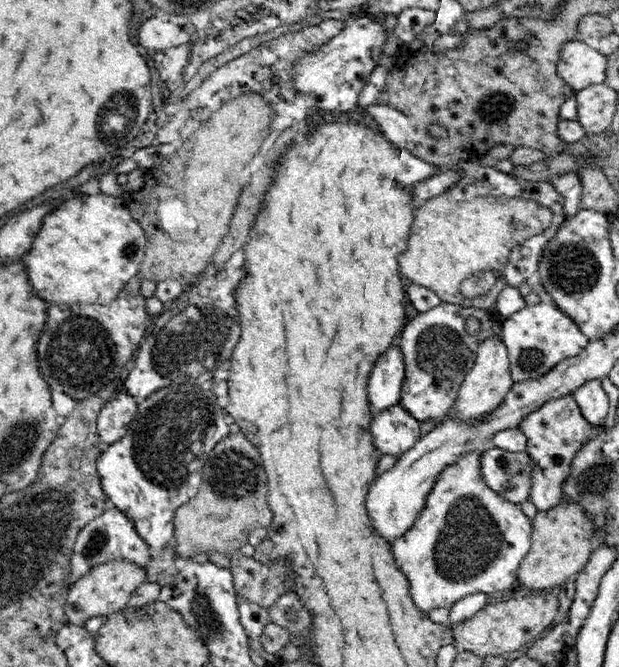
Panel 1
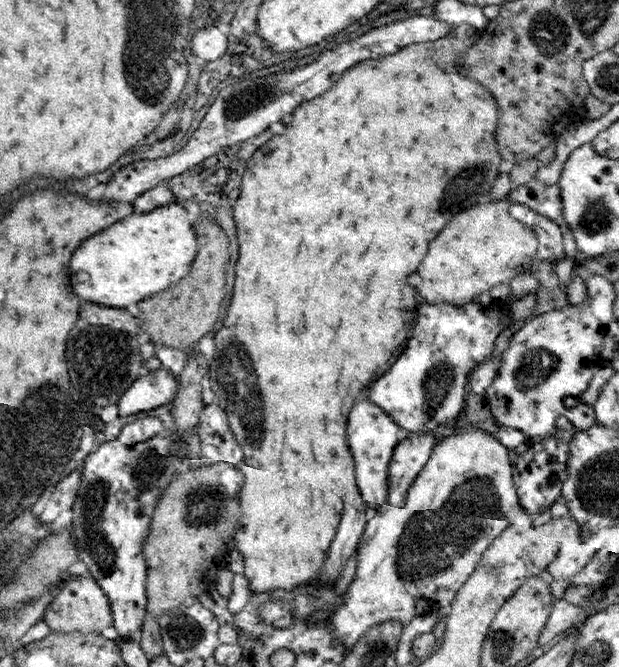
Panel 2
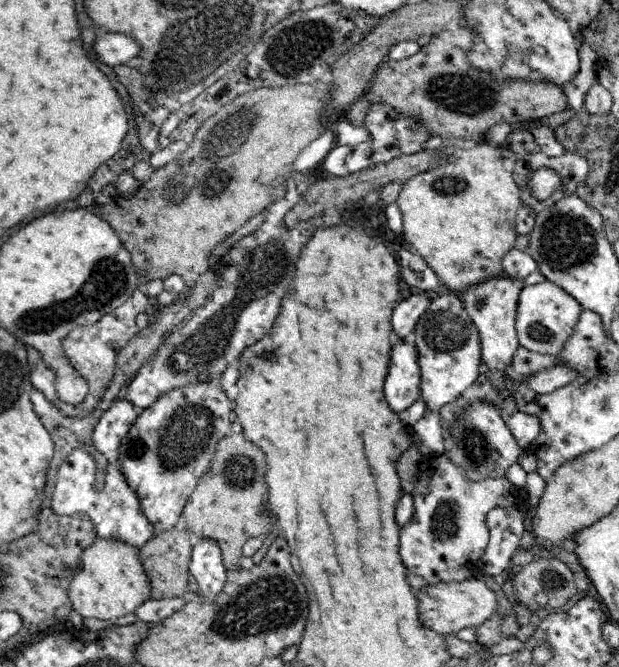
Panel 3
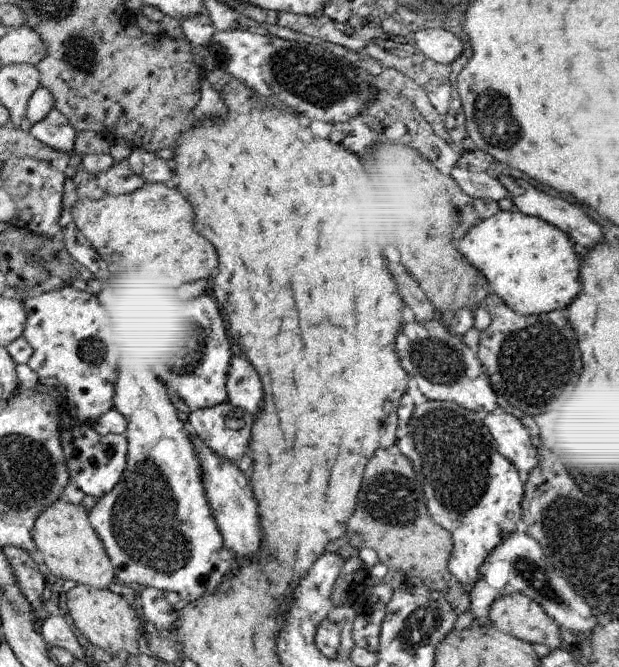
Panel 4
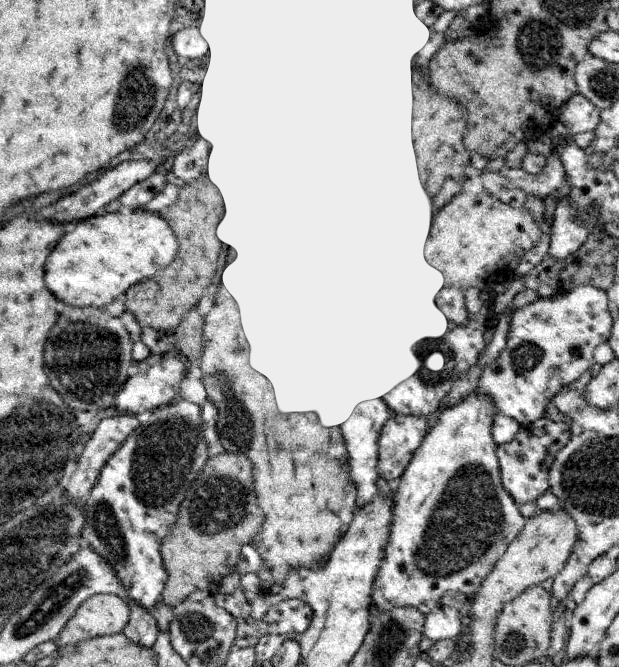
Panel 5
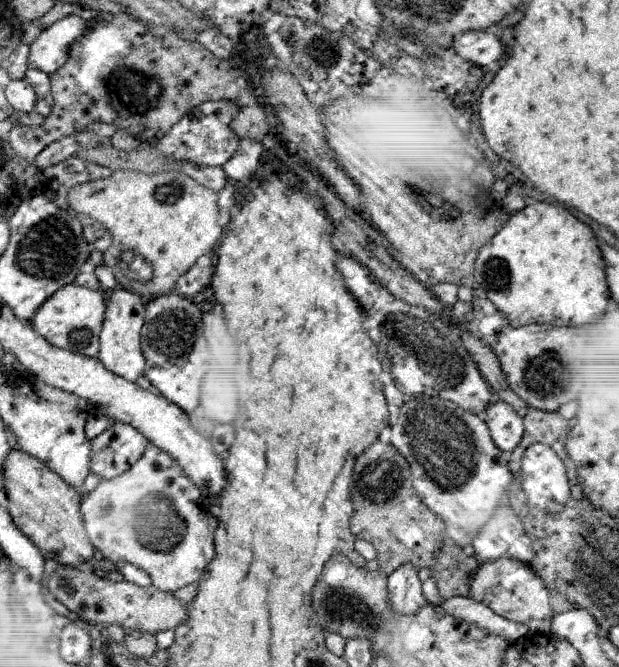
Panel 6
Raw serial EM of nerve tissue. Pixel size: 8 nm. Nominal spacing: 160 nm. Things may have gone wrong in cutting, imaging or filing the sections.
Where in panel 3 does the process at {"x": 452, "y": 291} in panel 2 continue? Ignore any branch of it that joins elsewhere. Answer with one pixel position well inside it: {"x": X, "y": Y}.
{"x": 459, "y": 218}

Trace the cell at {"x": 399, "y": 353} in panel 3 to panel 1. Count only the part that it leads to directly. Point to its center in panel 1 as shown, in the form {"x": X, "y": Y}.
{"x": 393, "y": 432}

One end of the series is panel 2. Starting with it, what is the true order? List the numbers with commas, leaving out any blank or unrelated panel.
2, 5, 4, 1, 6, 3

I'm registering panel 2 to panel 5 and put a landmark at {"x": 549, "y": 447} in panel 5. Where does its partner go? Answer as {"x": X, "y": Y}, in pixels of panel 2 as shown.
{"x": 560, "y": 450}

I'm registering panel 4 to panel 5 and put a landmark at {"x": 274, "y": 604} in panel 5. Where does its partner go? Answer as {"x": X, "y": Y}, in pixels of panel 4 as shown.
{"x": 344, "y": 604}

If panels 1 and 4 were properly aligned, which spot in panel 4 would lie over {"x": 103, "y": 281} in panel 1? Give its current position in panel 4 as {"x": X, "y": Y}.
{"x": 517, "y": 297}

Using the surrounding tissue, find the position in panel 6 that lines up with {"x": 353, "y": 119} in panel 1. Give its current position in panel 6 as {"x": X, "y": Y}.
{"x": 267, "y": 135}

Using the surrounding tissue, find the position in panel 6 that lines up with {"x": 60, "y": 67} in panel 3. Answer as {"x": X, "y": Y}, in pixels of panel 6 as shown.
{"x": 558, "y": 67}

